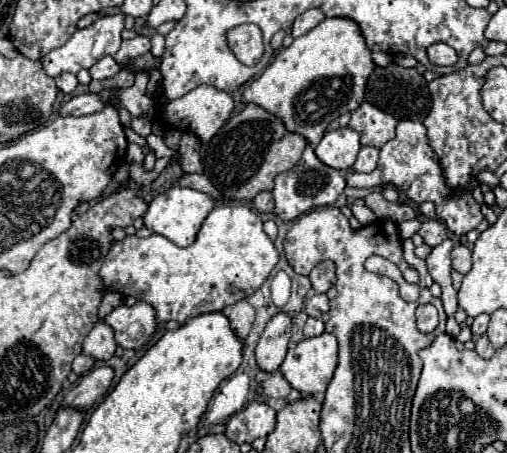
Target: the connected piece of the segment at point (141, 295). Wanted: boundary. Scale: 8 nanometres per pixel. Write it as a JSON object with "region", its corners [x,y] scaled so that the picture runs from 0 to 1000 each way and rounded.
{"region":[[[430,453],[414,466],[387,532],[375,545],[351,545],[320,519],[296,519],[276,528],[268,519],[249,519],[245,532],[225,536],[217,558],[209,563],[197,607],[205,616],[209,642],[233,642],[245,651],[260,651],[268,660],[284,660],[304,673],[312,709],[351,709],[355,717],[379,700],[434,687],[465,664],[489,660],[536,603],[548,581],[548,554],[536,528],[517,506],[517,483],[489,453]]]}

